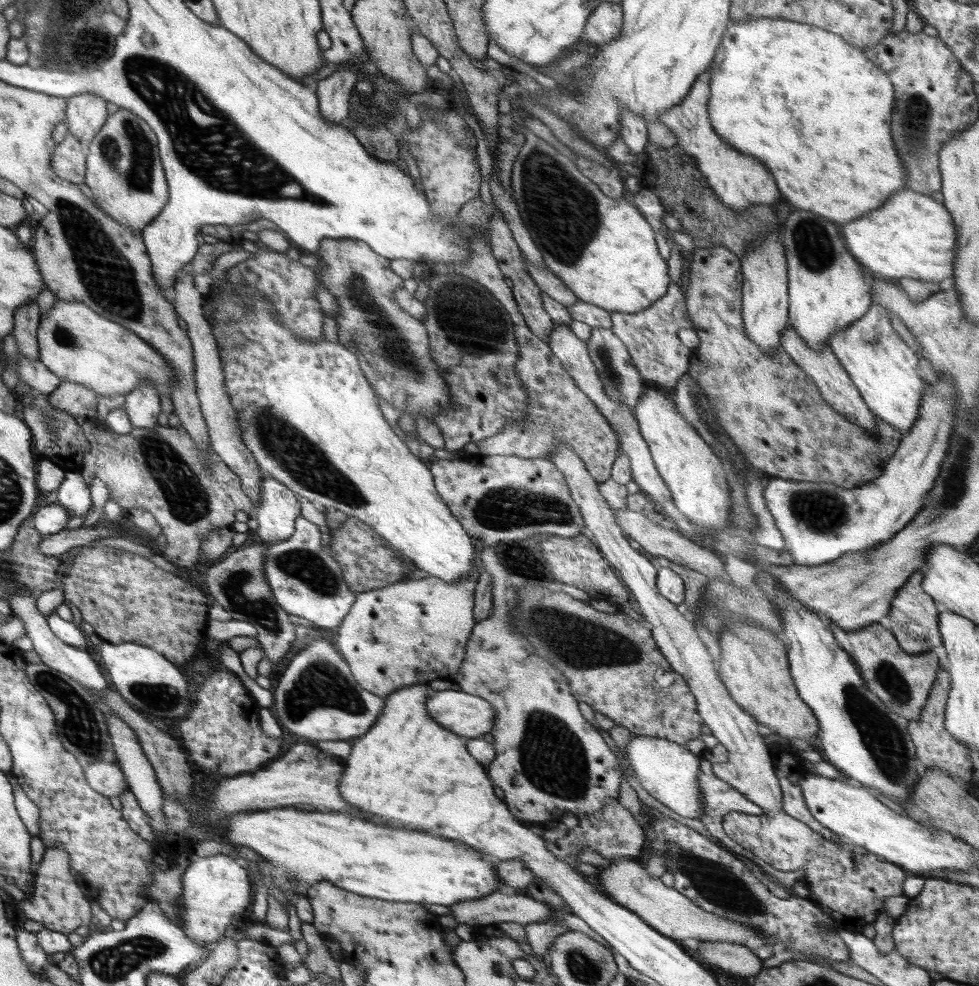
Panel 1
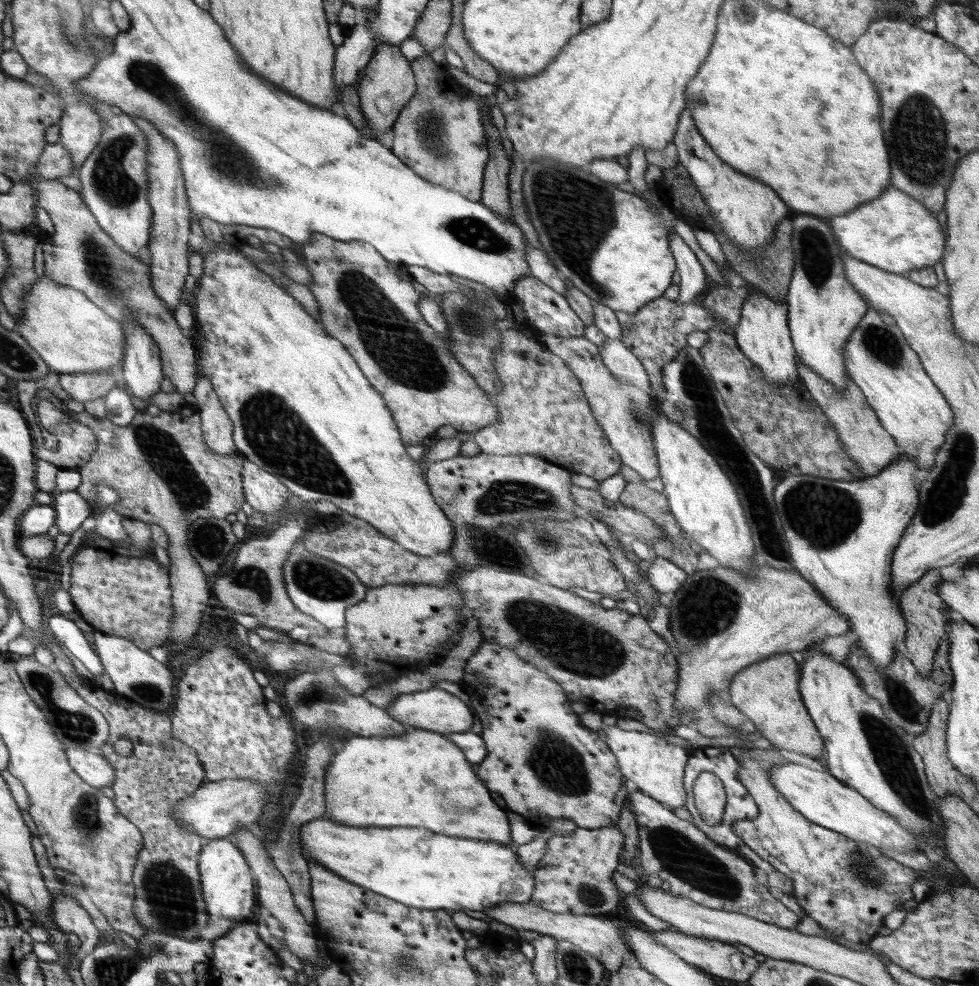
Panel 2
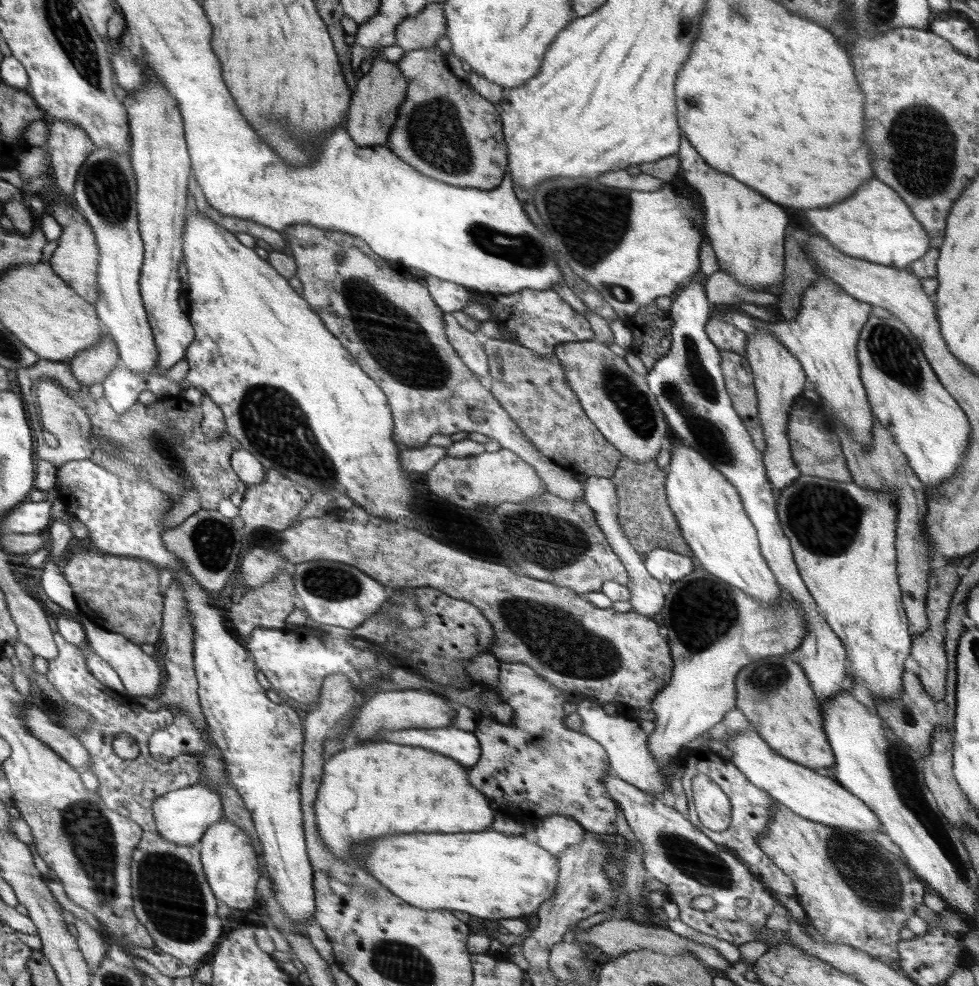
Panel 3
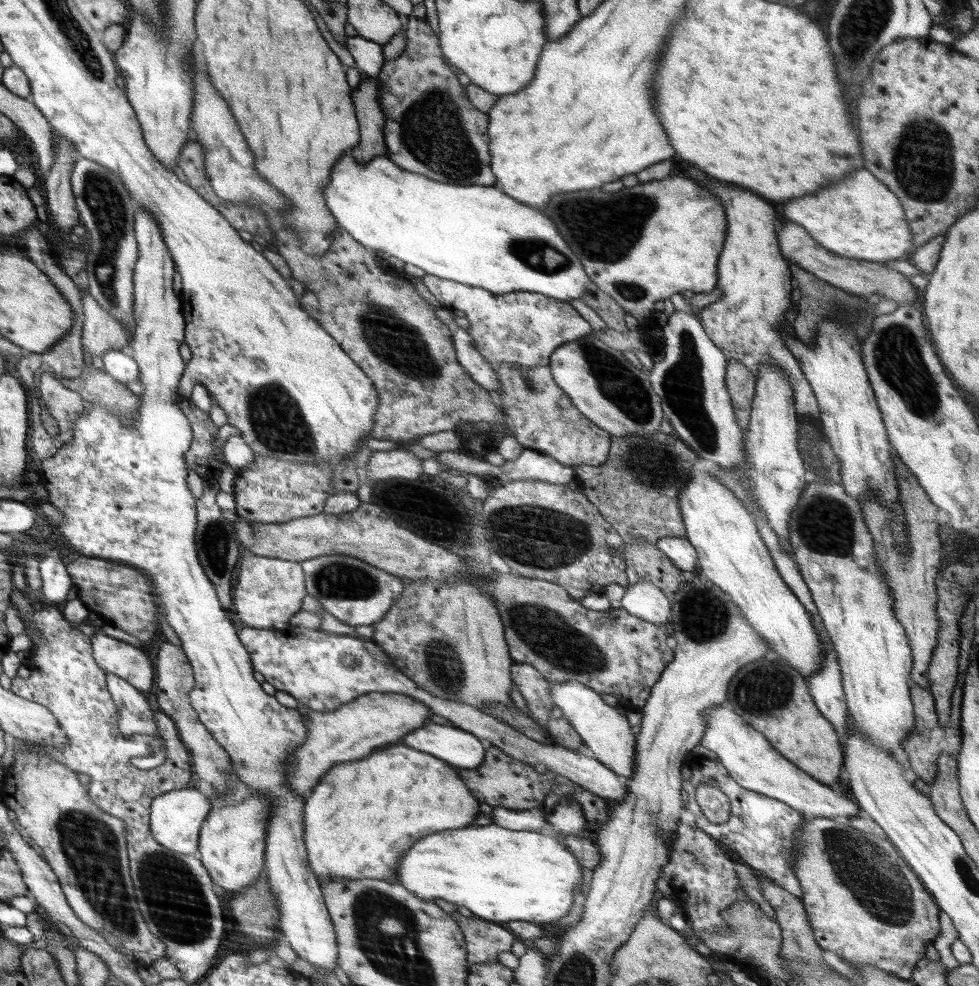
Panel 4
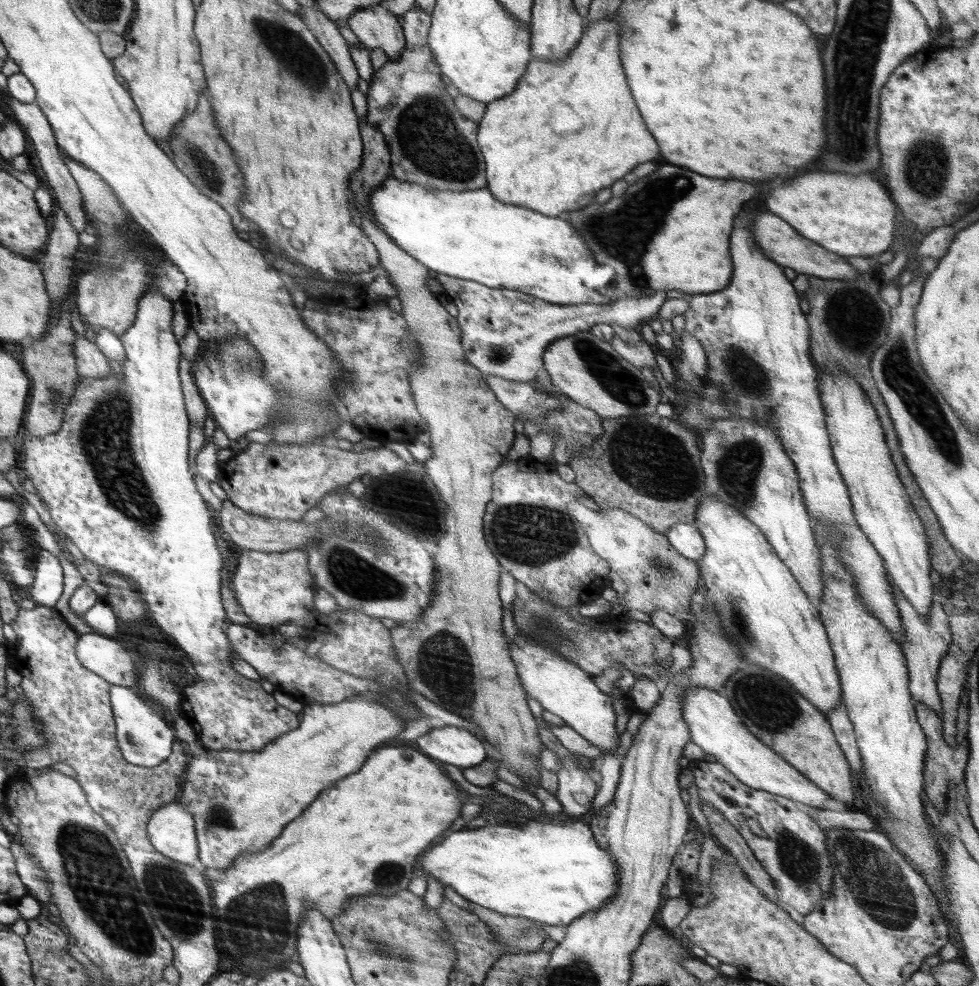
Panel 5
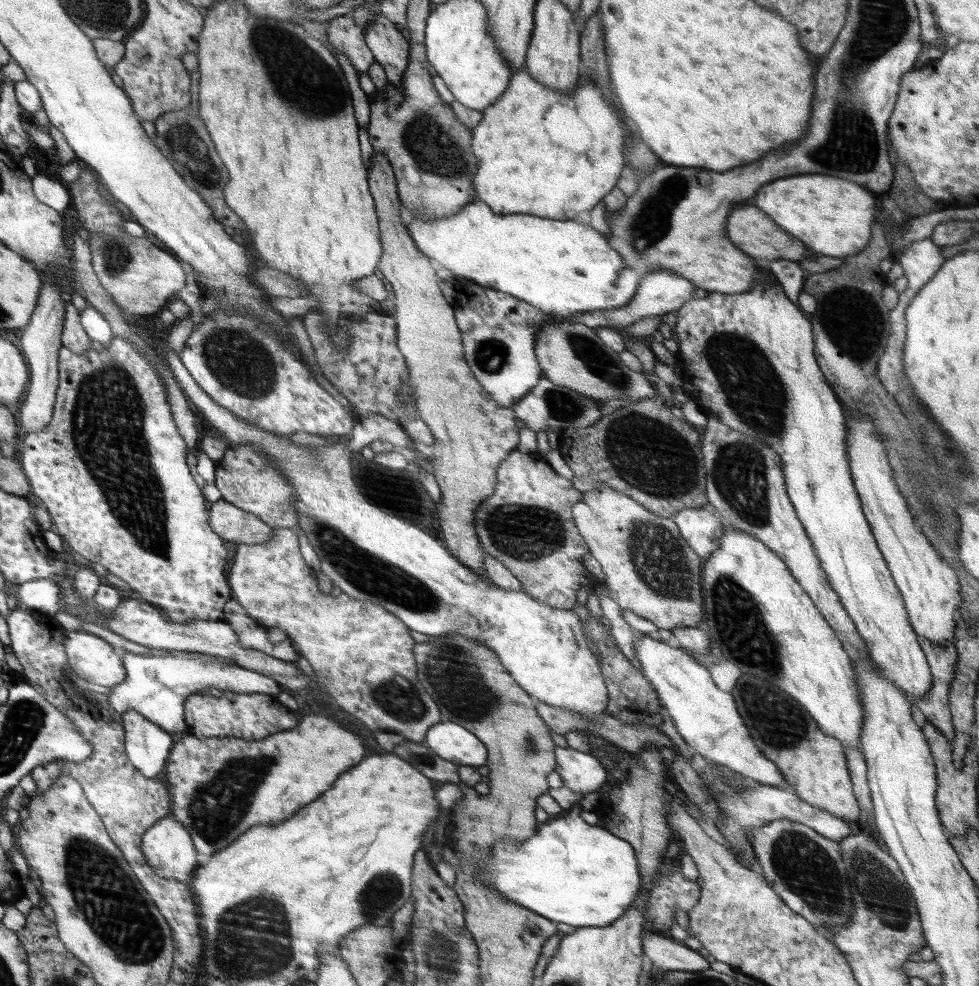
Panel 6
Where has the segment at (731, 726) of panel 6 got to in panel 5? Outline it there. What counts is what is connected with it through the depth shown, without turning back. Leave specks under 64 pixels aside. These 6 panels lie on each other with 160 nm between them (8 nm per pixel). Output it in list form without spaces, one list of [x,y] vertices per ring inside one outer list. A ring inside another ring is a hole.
[[[690,687],[682,701],[682,718],[688,726],[691,741],[697,744],[708,758],[720,762],[735,774],[742,784],[816,808],[823,808],[824,802],[831,798],[824,790],[810,782],[805,774],[792,768],[776,752],[772,752],[766,743],[751,734],[723,693],[705,687]]]

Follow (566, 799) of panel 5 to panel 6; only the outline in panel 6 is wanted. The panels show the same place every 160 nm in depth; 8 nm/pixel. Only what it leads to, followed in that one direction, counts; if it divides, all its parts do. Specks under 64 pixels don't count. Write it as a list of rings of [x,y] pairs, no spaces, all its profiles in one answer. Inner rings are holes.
[[[554,748],[556,755],[556,772],[560,774],[563,786],[591,794],[606,782],[606,769],[590,753],[582,753],[572,748]]]

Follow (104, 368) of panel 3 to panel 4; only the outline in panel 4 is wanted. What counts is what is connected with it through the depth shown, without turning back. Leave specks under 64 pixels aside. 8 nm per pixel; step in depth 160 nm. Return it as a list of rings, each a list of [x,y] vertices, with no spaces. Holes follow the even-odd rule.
[[[90,293],[82,296],[84,324],[82,349],[90,356],[103,357],[110,349],[126,350],[129,345],[129,331],[116,318],[106,314]]]

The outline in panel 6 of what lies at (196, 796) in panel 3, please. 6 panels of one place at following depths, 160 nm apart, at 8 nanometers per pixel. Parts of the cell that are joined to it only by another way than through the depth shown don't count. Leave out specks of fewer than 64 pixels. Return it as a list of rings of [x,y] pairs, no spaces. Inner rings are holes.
[[[166,815],[161,821],[156,822],[144,835],[142,842],[143,854],[150,862],[150,866],[165,879],[174,879],[183,883],[194,880],[196,872],[196,849],[192,846],[192,835],[171,815]]]

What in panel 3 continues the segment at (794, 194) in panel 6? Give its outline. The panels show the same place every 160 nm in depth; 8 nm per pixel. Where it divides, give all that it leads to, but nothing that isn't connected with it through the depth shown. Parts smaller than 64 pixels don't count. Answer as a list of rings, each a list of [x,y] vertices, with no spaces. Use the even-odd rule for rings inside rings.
[[[872,178],[858,188],[856,196],[832,208],[808,210],[808,222],[824,234],[824,238],[848,256],[866,259],[879,265],[907,270],[914,261],[922,258],[930,250],[930,239],[910,208],[900,195]]]

